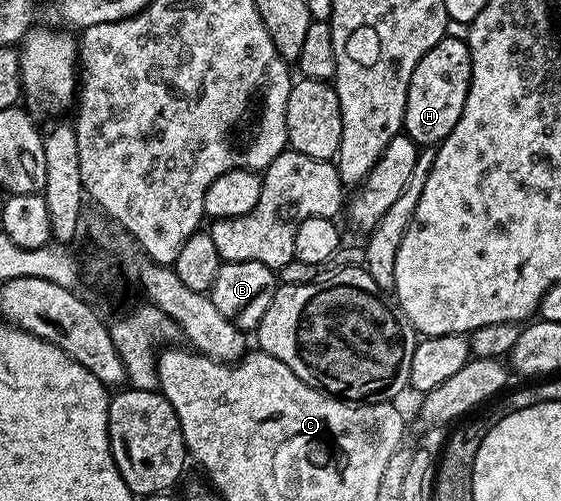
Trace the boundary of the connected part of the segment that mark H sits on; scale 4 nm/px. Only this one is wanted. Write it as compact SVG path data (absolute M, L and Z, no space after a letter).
M445 36L439 40L429 52L417 63L417 71L413 71L413 79L409 79L409 95L405 103L405 119L403 120L403 133L412 137L420 147L435 147L444 141L457 127L457 119L461 119L461 111L465 107L465 99L471 82L471 52L466 40Z

